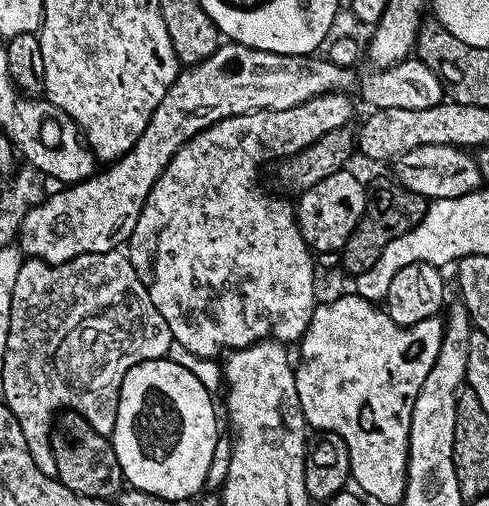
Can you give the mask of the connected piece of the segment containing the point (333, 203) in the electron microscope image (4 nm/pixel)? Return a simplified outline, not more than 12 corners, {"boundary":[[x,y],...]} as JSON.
{"boundary":[[345,168],[299,195],[296,222],[313,251],[343,250],[366,186]]}

